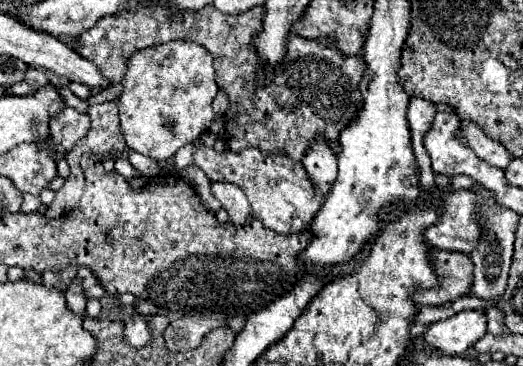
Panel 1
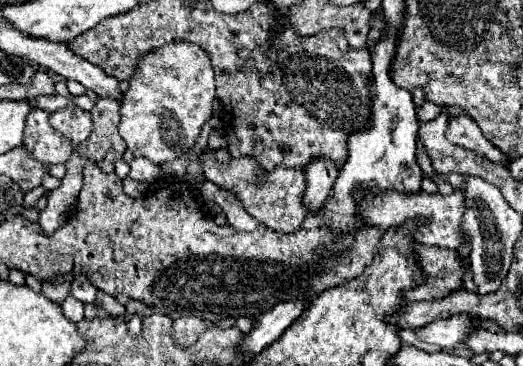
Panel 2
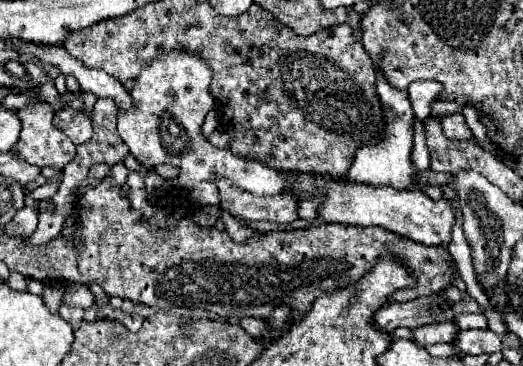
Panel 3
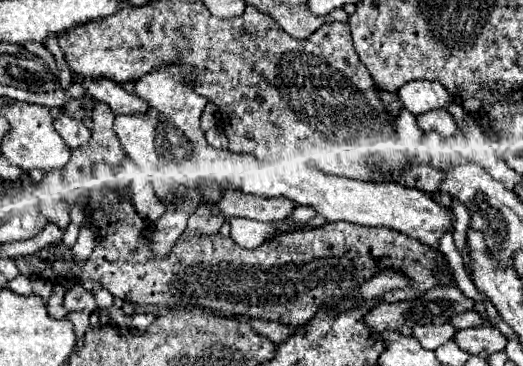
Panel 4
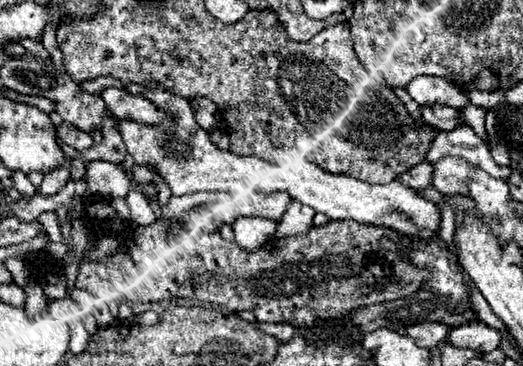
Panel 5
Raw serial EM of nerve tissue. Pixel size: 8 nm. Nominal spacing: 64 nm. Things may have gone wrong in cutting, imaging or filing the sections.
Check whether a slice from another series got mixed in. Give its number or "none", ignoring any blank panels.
none

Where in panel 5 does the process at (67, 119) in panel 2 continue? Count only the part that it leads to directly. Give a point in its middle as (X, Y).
(80, 140)

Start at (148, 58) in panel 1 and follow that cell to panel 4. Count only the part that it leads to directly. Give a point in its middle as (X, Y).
(169, 135)

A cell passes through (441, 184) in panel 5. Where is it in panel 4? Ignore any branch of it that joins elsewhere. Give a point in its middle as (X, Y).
(507, 225)

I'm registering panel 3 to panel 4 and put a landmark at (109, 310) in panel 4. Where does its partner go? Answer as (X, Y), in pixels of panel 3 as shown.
(104, 311)

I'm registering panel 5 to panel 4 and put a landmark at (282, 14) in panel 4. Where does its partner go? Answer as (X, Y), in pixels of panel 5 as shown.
(283, 16)

